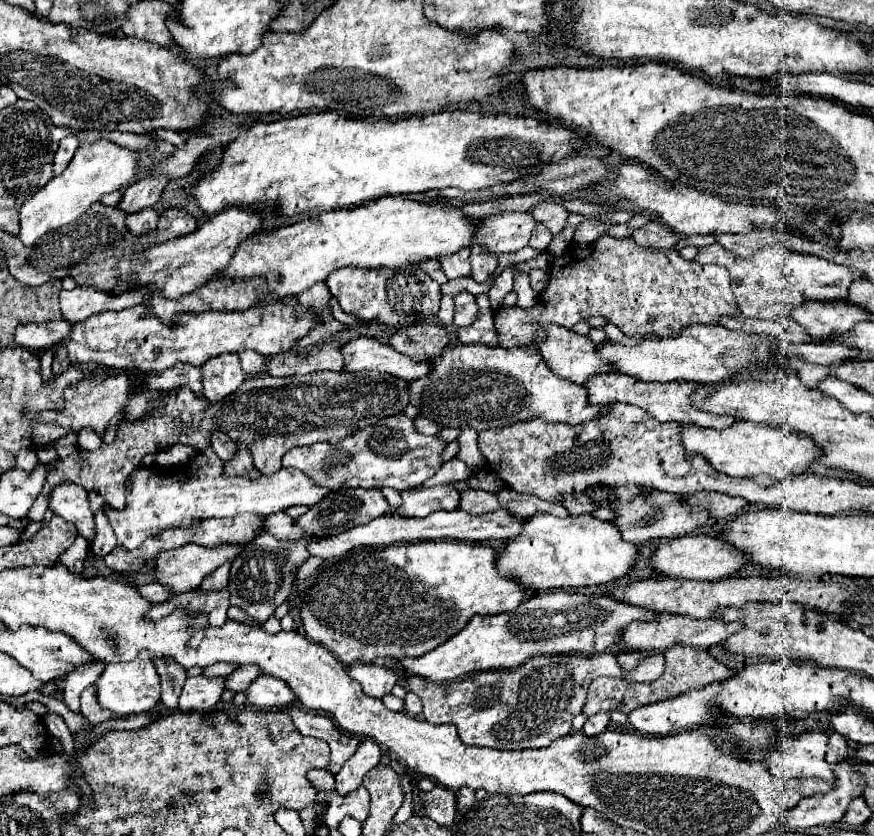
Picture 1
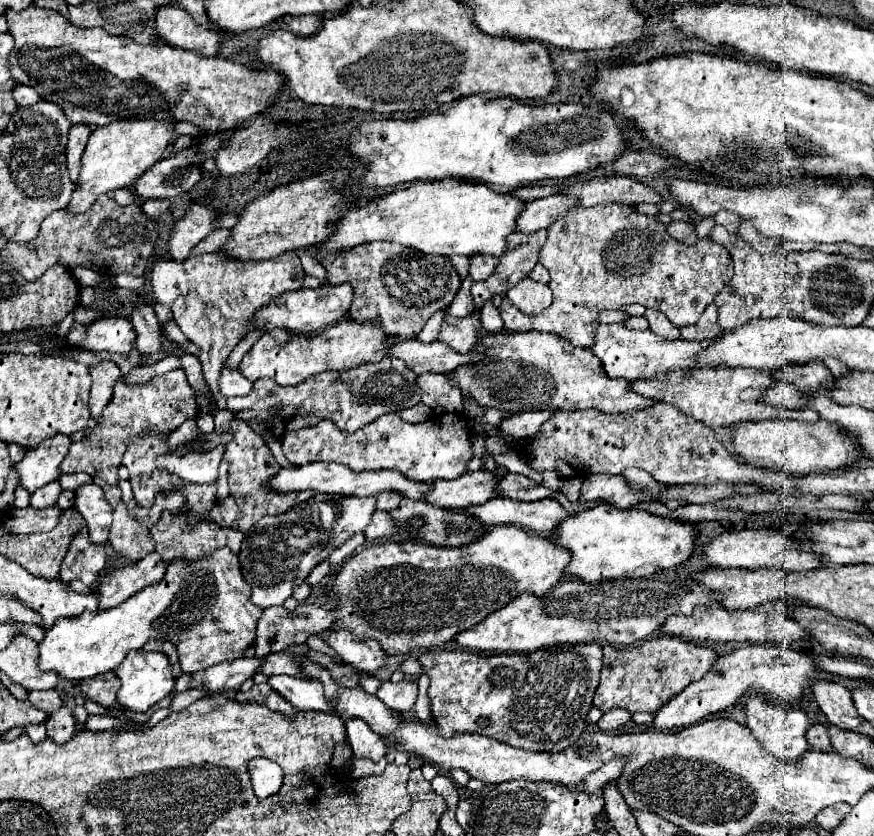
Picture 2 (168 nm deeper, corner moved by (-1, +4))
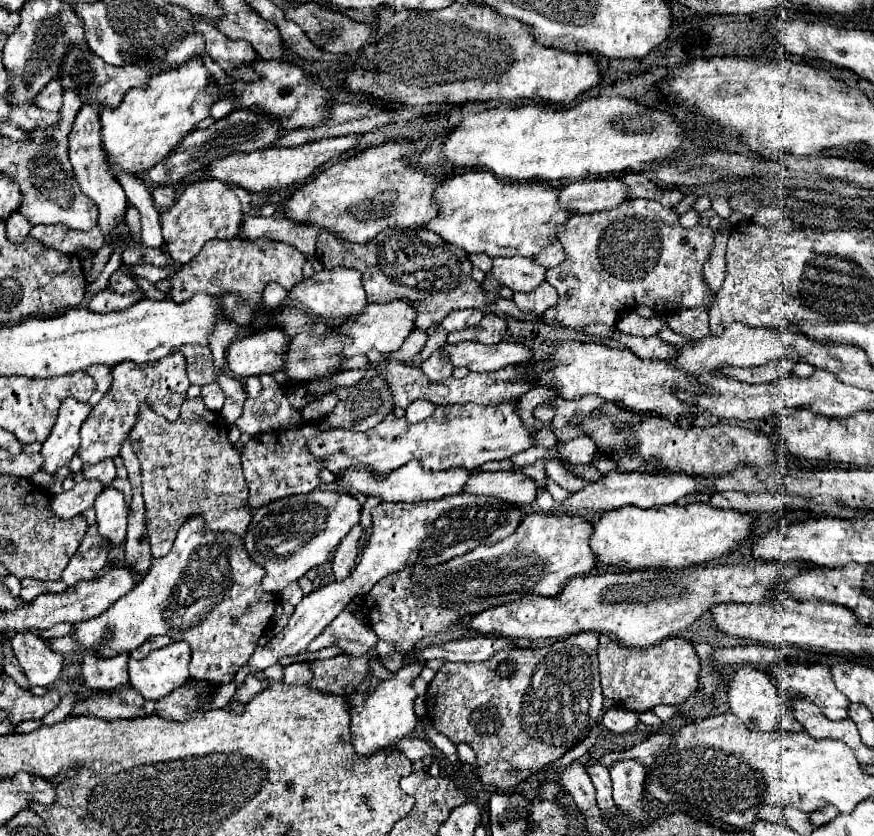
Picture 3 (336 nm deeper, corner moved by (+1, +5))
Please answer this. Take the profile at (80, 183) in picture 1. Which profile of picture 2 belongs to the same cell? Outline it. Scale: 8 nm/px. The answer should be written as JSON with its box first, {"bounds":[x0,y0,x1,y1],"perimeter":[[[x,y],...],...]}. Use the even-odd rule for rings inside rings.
{"bounds":[65,119,175,215],"perimeter":[[[129,119],[129,121],[115,121],[95,129],[83,151],[79,181],[75,181],[75,189],[71,193],[71,201],[65,207],[65,211],[73,215],[85,213],[99,195],[131,187],[153,163],[163,159],[167,145],[173,141],[173,125],[175,123],[153,121],[153,119],[149,121]]]}

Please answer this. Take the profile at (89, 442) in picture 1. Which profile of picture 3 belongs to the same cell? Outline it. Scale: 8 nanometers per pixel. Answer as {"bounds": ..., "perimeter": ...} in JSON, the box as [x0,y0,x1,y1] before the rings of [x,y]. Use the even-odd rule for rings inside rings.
{"bounds":[85,364,111,390],"perimeter":[[[93,364],[93,368],[85,370],[95,382],[97,382],[97,390],[107,390],[111,384],[111,368],[105,368],[103,364]]]}

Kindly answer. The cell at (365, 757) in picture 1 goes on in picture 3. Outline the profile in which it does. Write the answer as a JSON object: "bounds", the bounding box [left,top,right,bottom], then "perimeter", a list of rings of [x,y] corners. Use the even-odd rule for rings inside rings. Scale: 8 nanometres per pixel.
{"bounds":[351,660,425,754],"perimeter":[[[407,660],[391,678],[379,682],[363,704],[351,708],[353,746],[359,754],[373,754],[373,750],[385,748],[413,732],[413,728],[417,726],[417,714],[413,708],[417,692],[413,690],[413,680],[419,678],[423,668],[425,668],[423,660],[413,660],[413,662]]]}

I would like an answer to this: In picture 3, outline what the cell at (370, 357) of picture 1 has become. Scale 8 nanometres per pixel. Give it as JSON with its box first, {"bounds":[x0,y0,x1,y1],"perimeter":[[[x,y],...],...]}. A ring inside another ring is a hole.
{"bounds":[443,342,531,372],"perimeter":[[[461,342],[457,346],[443,346],[449,352],[453,366],[467,366],[471,372],[499,370],[509,364],[523,364],[531,360],[531,348],[519,342],[501,344],[481,344],[481,342]]]}

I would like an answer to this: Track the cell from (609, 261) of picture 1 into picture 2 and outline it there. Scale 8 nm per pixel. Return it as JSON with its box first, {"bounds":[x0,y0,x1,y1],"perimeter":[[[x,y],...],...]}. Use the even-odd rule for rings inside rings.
{"bounds":[499,207,731,347],"perimeter":[[[577,207],[557,217],[547,231],[549,239],[541,249],[539,263],[551,275],[549,289],[553,291],[553,303],[539,315],[527,315],[509,299],[503,299],[499,313],[505,329],[511,333],[535,329],[563,337],[575,347],[587,347],[595,341],[599,312],[621,309],[631,303],[665,313],[681,329],[695,325],[705,307],[715,301],[717,293],[731,279],[727,249],[709,243],[709,239],[683,245],[671,239],[655,217],[637,215],[631,207]]]}

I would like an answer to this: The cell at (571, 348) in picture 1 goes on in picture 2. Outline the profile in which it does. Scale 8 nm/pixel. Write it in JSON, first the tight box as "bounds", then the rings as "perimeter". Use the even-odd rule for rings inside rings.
{"bounds":[589,323,711,381],"perimeter":[[[599,323],[595,327],[595,343],[589,347],[591,353],[601,361],[601,367],[609,377],[623,377],[629,381],[641,379],[641,377],[657,377],[663,371],[691,371],[691,357],[703,349],[703,345],[709,345],[711,341],[685,341],[675,339],[667,341],[657,337],[651,331],[631,331],[625,325],[605,325]]]}

